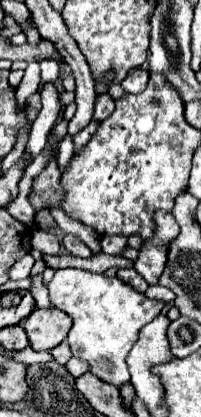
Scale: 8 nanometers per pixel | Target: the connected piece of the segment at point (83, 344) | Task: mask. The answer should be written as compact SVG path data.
M80 268L56 270L54 278L48 282L52 306L66 312L74 324L68 334L70 350L76 358L90 364L90 372L100 380L124 386L130 382L126 356L136 342L136 330L148 324L164 308L162 300L152 300L146 294L136 292L122 280L108 278L104 274L94 274Z

